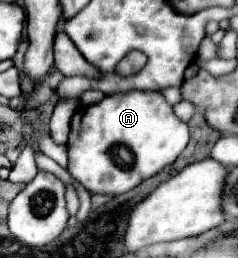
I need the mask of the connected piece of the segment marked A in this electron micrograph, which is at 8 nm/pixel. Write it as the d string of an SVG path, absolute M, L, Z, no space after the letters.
M125 91L107 95L103 101L81 107L71 119L71 131L67 139L67 155L69 165L67 171L75 181L79 181L89 193L103 195L121 195L131 191L141 181L153 177L163 167L171 165L179 153L187 147L189 129L187 125L175 117L173 107L165 101L161 91Z

